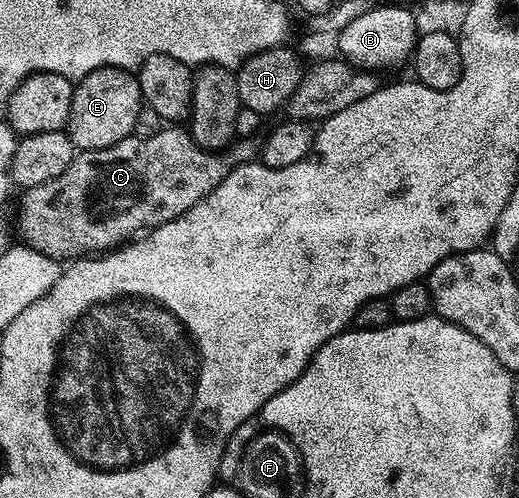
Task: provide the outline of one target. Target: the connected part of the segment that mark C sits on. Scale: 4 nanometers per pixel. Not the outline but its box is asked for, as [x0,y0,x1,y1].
[20,128,257,260]

